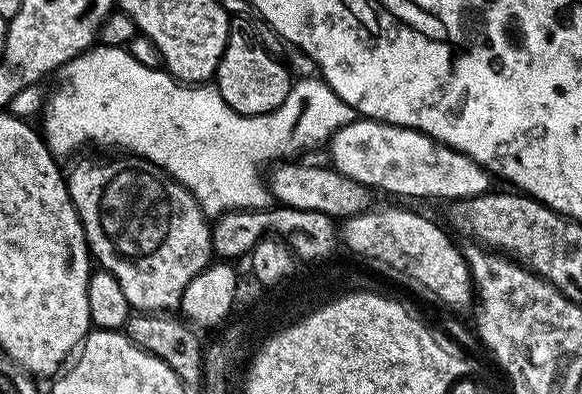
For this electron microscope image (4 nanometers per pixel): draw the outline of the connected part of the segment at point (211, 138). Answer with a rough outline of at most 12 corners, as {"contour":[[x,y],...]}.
{"contour":[[94,45],[43,137],[114,146],[207,216],[270,205],[266,168],[358,121],[320,76],[266,114]]}

